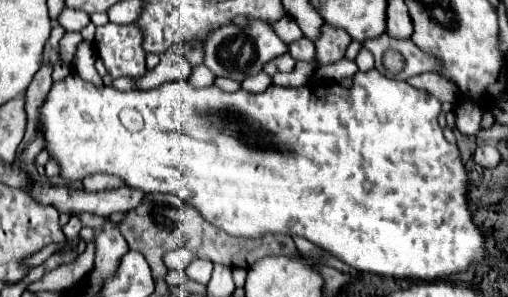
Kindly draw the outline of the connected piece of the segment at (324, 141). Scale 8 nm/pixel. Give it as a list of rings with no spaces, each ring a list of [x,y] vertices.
[[[377,69],[369,71],[357,71],[353,77],[351,89],[341,87],[339,83],[331,85],[303,85],[303,87],[279,87],[269,85],[263,93],[249,93],[249,91],[235,91],[225,93],[217,87],[203,87],[195,89],[187,81],[173,81],[163,83],[161,87],[149,89],[149,91],[119,91],[109,85],[95,87],[93,83],[87,83],[79,79],[79,75],[67,75],[67,79],[53,83],[51,91],[45,97],[45,103],[39,107],[39,121],[43,127],[43,139],[49,157],[59,163],[59,177],[63,181],[73,183],[81,181],[83,177],[95,175],[95,173],[107,173],[117,175],[127,187],[141,189],[145,193],[173,193],[185,203],[193,205],[201,211],[201,215],[213,223],[215,227],[223,229],[229,235],[235,237],[259,237],[267,233],[285,233],[285,235],[301,235],[309,239],[311,243],[319,245],[327,253],[335,255],[343,263],[359,269],[377,273],[383,277],[397,277],[397,279],[421,279],[421,281],[433,281],[441,277],[449,277],[455,273],[467,271],[473,263],[481,263],[487,259],[487,241],[481,233],[481,229],[473,223],[473,215],[469,209],[469,177],[465,171],[465,165],[461,161],[461,153],[455,145],[449,145],[443,137],[443,131],[439,127],[439,111],[441,101],[427,91],[415,89],[405,81],[389,79],[381,75]]]

